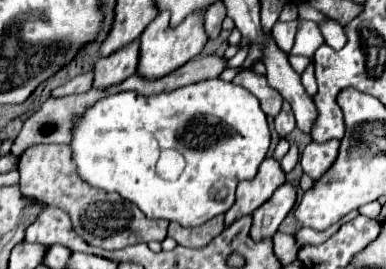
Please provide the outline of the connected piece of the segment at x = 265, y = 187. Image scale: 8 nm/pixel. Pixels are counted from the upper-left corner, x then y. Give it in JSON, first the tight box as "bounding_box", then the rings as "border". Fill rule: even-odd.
{"bounding_box":[226,157,286,225],"border":[[[266,157],[258,169],[258,175],[252,181],[242,181],[236,191],[234,205],[226,211],[226,225],[242,215],[250,215],[264,201],[270,199],[276,187],[286,183],[286,173],[280,167],[280,161],[274,157]]]}

